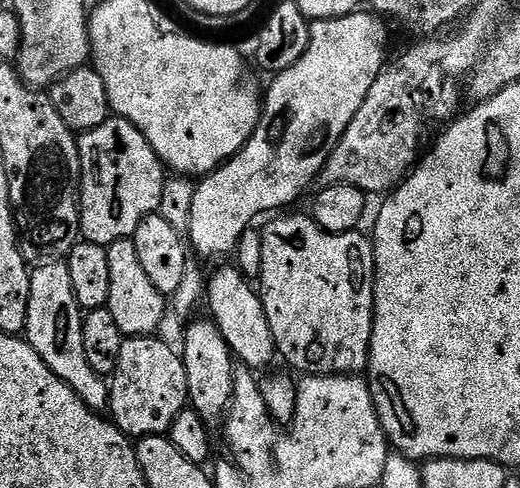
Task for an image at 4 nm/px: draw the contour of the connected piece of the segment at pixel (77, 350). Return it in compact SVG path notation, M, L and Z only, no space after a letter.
M50 259L39 264L30 274L30 294L28 295L28 319L24 330L24 339L44 359L56 376L80 399L89 409L102 411L110 403L110 387L107 378L92 371L88 355L84 355L84 335L82 319L84 310L78 306L76 295L72 291L72 275L66 261Z

